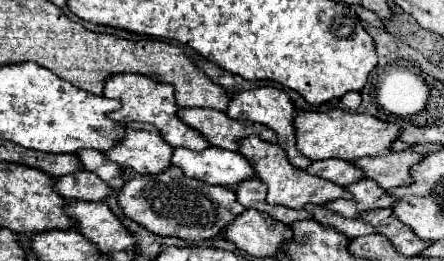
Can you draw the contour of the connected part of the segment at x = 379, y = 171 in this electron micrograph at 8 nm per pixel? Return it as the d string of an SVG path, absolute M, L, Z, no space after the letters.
M390 152L378 158L360 158L354 164L362 168L368 178L390 190L396 186L410 184L410 168L418 164L418 160L422 160L422 154L418 152Z

